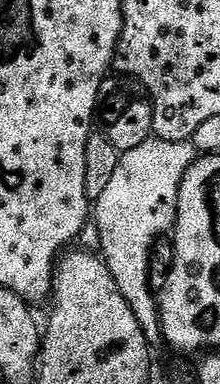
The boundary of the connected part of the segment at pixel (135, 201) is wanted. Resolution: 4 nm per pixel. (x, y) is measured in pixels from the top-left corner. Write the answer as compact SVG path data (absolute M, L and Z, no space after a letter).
M153 138L142 142L142 146L134 146L134 150L121 155L110 182L94 202L94 224L96 220L96 232L100 235L99 255L122 292L122 298L126 298L130 310L134 310L134 318L138 318L152 350L162 344L158 296L148 285L152 247L159 236L167 237L173 231L180 182L197 159L191 140L166 142Z

